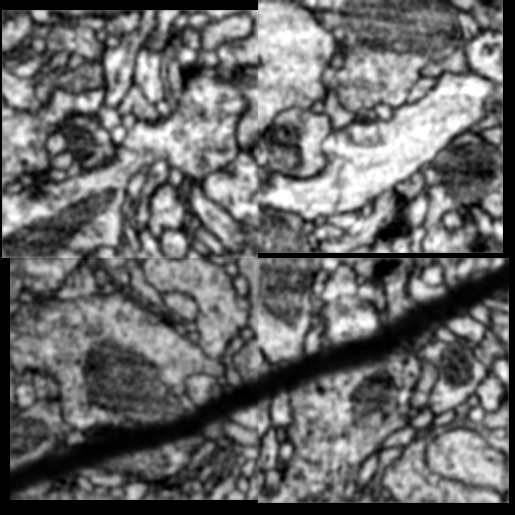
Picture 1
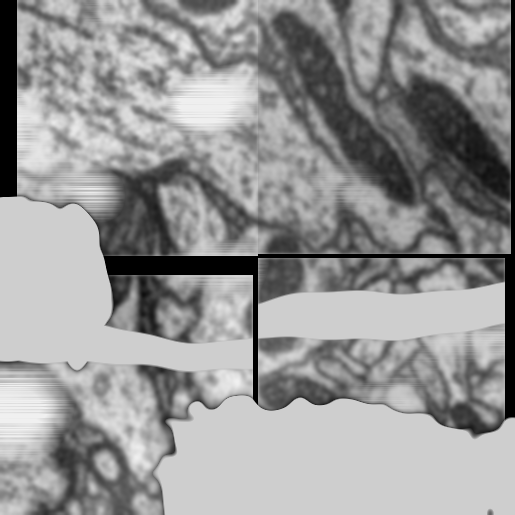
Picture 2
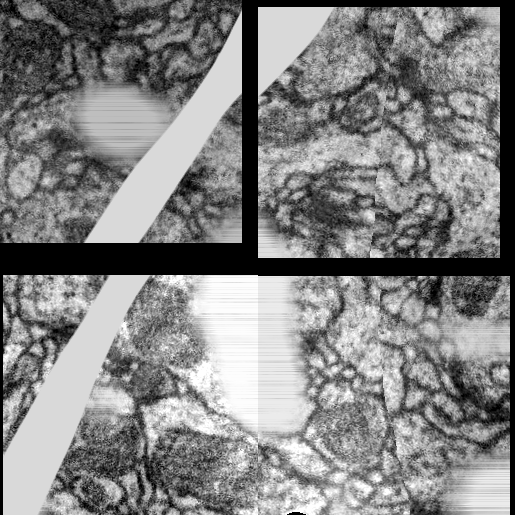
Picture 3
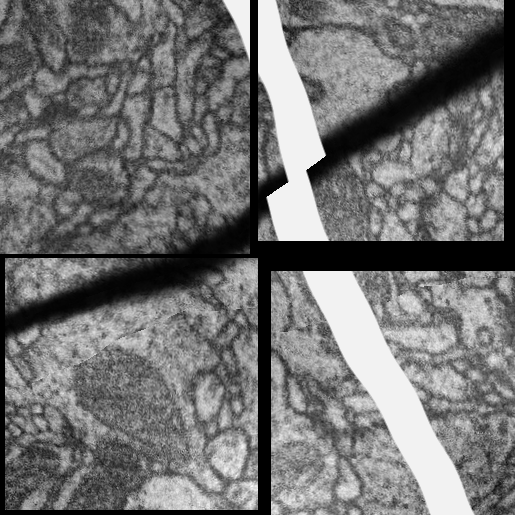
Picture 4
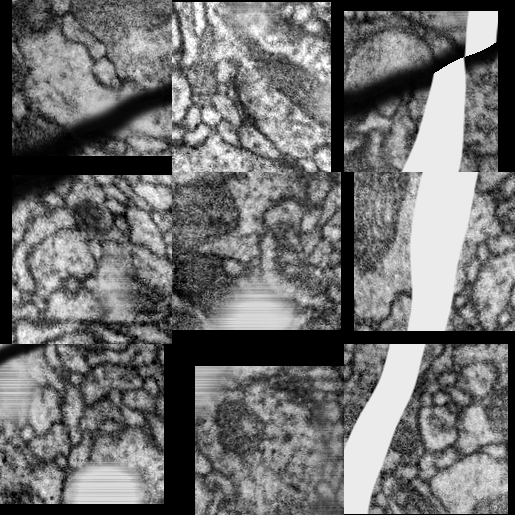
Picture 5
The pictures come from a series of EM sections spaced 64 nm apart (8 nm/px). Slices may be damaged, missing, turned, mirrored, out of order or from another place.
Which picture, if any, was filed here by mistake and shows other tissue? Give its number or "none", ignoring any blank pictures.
2

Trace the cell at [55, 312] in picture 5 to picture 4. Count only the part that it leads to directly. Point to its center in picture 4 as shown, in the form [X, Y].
[433, 340]

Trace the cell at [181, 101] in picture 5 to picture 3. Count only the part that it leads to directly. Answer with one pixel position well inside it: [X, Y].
[297, 283]

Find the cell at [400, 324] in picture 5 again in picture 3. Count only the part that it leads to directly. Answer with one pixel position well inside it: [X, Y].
[349, 427]

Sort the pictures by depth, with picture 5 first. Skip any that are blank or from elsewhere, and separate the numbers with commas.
5, 1, 4, 3

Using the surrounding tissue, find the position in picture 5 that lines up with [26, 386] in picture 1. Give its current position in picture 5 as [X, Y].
[308, 233]

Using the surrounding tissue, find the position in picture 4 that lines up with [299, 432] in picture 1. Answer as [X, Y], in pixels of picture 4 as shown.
[366, 500]

